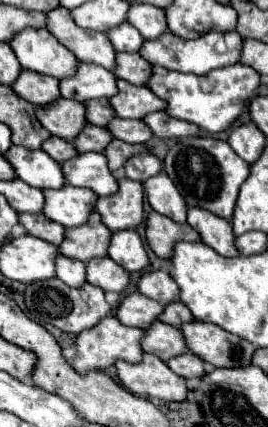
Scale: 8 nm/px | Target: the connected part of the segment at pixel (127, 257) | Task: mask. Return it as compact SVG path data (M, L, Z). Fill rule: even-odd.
M135 230L113 232L109 258L113 258L127 272L141 272L141 270L147 270L149 266L149 256L145 252L143 240Z

